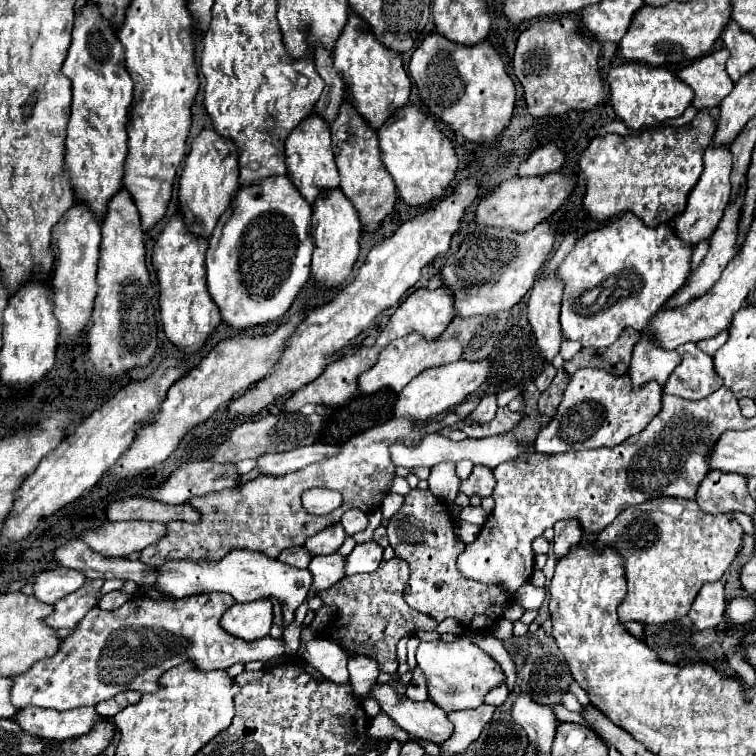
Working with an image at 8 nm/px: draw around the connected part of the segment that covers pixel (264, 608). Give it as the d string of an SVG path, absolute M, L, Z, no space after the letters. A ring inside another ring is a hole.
M269 600L251 604L233 604L221 618L221 626L243 640L259 640L269 636L273 604Z

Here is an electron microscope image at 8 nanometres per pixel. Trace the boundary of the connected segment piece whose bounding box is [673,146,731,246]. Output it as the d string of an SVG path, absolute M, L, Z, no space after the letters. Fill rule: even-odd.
M709 146L703 154L705 158L705 170L699 178L699 182L695 184L695 188L691 190L689 194L689 200L687 200L687 208L683 214L675 216L673 220L673 226L675 226L675 232L677 236L683 240L683 242L689 242L689 244L699 244L701 240L707 240L723 212L725 212L725 206L729 202L729 196L731 196L731 182L729 182L729 174L731 174L731 148L729 146Z

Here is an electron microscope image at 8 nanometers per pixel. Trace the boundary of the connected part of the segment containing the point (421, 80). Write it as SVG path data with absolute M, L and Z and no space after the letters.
M433 32L413 52L409 74L429 112L469 142L495 142L513 118L515 84L489 42L479 42L479 46L455 46Z

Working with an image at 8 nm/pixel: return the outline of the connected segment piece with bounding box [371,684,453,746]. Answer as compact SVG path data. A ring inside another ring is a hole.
M375 684L371 696L375 696L381 702L381 708L413 738L421 738L439 746L453 734L453 724L449 722L447 714L429 700L413 702L409 698L399 698L389 684Z

